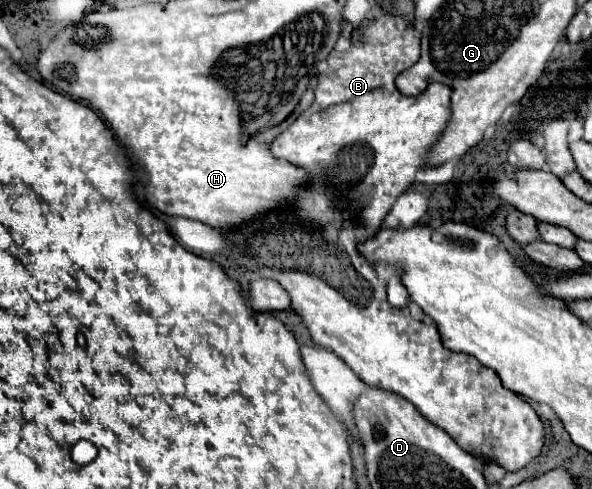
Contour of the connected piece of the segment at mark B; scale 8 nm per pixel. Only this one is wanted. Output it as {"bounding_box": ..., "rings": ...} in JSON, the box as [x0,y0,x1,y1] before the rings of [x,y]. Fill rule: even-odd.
{"bounding_box":[225,17,545,473],"rings":[[[381,17],[369,21],[363,39],[351,45],[351,49],[341,51],[341,55],[337,51],[331,53],[327,59],[329,69],[319,75],[313,105],[271,145],[273,157],[309,171],[307,189],[301,191],[303,197],[299,197],[295,209],[289,207],[283,213],[269,213],[239,229],[227,231],[237,253],[225,251],[225,255],[235,257],[235,261],[243,259],[243,265],[261,277],[277,279],[289,293],[293,309],[307,323],[311,339],[337,353],[367,385],[393,391],[411,401],[427,421],[447,431],[463,451],[481,463],[497,463],[513,473],[529,465],[543,449],[545,425],[533,407],[505,389],[497,373],[477,359],[445,349],[433,323],[415,321],[407,307],[391,307],[385,285],[379,283],[375,269],[357,255],[355,247],[357,241],[373,237],[397,197],[415,181],[417,171],[425,169],[427,151],[439,141],[451,119],[451,89],[447,85],[429,83],[417,97],[407,97],[395,87],[395,77],[419,61],[419,39],[419,31],[405,17]],[[351,205],[353,215],[361,217],[361,225],[351,223]]]}

